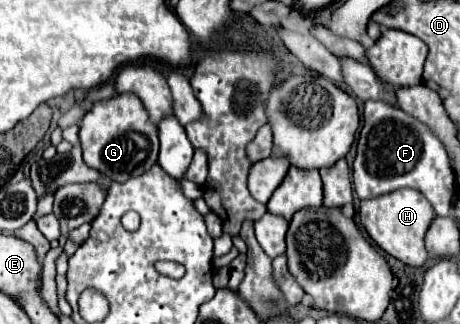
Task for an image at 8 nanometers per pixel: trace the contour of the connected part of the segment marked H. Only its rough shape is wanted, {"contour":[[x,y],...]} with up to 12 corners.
{"contour":[[398,189],[360,203],[388,255],[422,267],[434,219],[426,197]]}

